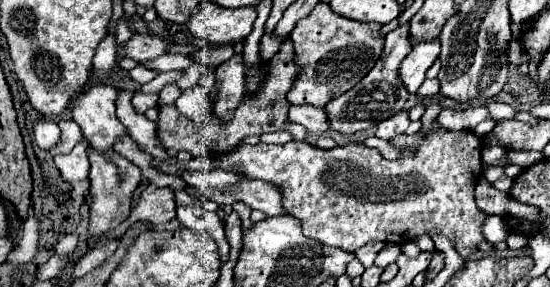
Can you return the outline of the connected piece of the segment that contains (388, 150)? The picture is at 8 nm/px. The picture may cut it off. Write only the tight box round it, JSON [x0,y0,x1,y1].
[365,137,403,161]

